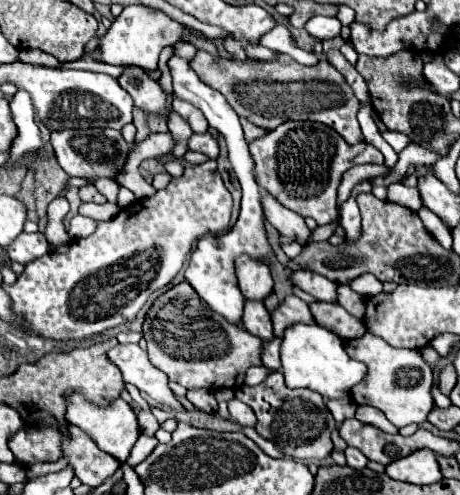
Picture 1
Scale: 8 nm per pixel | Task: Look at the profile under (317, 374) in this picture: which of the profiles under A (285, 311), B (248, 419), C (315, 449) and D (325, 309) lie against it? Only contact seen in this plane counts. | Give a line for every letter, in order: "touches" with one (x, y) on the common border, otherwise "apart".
A: touches (296, 323)
B: apart
C: touches (299, 387)
D: touches (330, 331)

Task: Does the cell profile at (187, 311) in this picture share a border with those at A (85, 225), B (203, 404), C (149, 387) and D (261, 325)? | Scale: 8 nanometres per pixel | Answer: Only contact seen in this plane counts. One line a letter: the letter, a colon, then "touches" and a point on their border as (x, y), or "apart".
A: apart
B: touches (203, 387)
C: touches (155, 366)
D: touches (251, 333)

